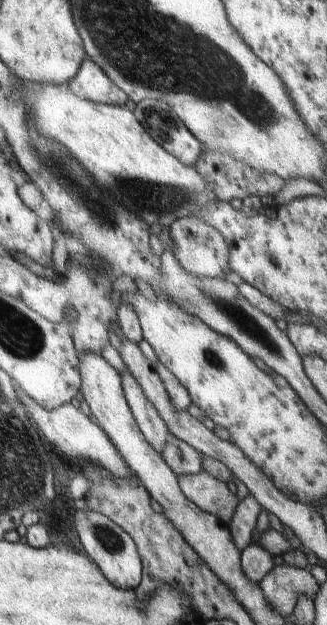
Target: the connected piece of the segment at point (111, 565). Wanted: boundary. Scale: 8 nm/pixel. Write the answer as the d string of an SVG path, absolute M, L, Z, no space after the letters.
M82 510L76 514L75 529L79 534L80 546L84 544L88 556L92 557L108 576L112 576L116 584L124 588L138 588L143 579L143 559L139 546L125 528L110 520L104 513Z

